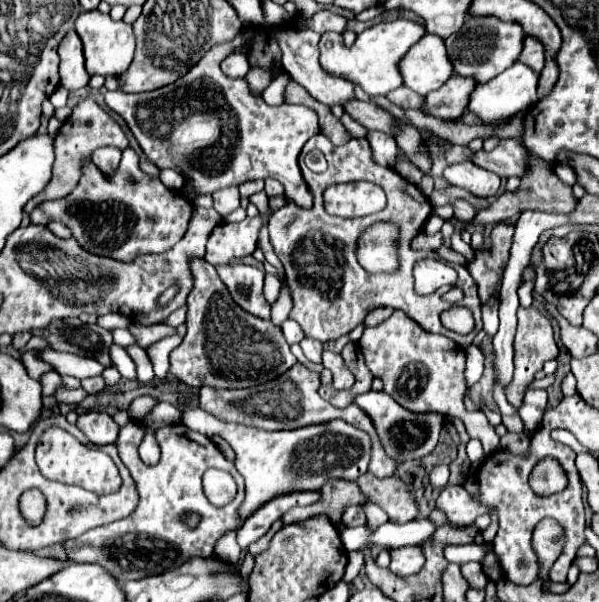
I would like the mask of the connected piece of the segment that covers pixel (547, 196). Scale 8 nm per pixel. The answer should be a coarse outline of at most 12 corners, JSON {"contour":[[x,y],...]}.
{"contour":[[531,160],[515,192],[479,210],[473,224],[497,224],[523,210],[571,212],[571,186],[553,164]]}

